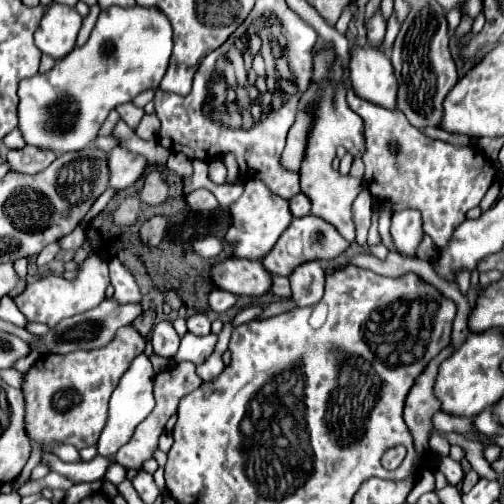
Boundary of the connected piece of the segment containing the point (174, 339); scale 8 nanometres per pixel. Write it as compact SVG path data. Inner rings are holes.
M163 320L153 328L151 344L153 344L155 354L159 354L163 358L173 358L179 350L179 342L181 342L181 338L177 336L177 332L173 330L169 320Z

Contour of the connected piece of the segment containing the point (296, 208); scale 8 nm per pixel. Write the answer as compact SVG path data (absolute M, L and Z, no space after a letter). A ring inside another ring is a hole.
M295 194L293 198L289 198L289 208L291 208L291 214L295 218L301 218L301 216L307 216L309 210L311 210L311 202L305 194Z

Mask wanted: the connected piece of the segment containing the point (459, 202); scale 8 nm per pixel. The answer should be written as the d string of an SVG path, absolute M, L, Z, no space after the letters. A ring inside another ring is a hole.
M353 88L347 92L347 102L353 112L357 112L365 122L365 138L367 138L367 150L363 154L365 162L365 184L369 192L379 200L391 200L393 210L399 212L403 208L415 208L423 216L423 230L433 238L433 242L439 249L446 248L455 228L465 222L467 210L479 206L485 192L493 184L493 164L487 160L481 152L475 152L471 146L453 146L443 140L427 140L421 142L421 132L407 122L403 112L399 110L387 110L383 106L377 106L369 100L359 98Z

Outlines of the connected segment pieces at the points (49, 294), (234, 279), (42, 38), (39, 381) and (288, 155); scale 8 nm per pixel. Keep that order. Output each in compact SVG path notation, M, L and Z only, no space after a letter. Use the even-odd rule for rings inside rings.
M89 256L81 264L81 270L77 272L77 278L73 282L69 282L61 276L41 278L41 280L29 284L25 288L25 292L15 298L15 304L25 316L29 316L29 320L41 322L41 324L47 324L47 326L55 326L59 320L63 320L67 316L75 316L79 312L85 312L85 310L97 306L105 298L107 286L109 286L107 262L101 260L99 256Z
M221 260L211 268L209 278L217 290L227 290L235 296L261 296L271 290L271 274L259 260Z
M53 2L35 32L35 46L43 54L61 60L75 48L81 20L75 8Z
M119 328L115 340L105 348L91 352L71 352L71 354L45 354L23 374L23 394L25 394L25 432L29 440L39 442L41 448L51 448L51 444L73 444L77 450L97 444L99 434L107 420L107 404L113 388L119 384L121 376L127 372L131 360L145 348L145 338L133 328Z
M299 112L295 124L291 126L291 130L287 134L287 146L279 160L279 164L283 164L283 168L295 170L295 172L299 170L303 154L305 154L305 146L307 146L309 128L311 128L311 116L307 112Z

